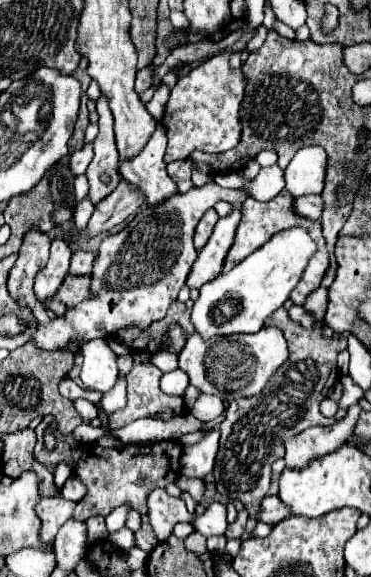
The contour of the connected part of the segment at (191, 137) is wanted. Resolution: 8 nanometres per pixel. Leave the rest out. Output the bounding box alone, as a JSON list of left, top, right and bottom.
[164,53,244,164]

